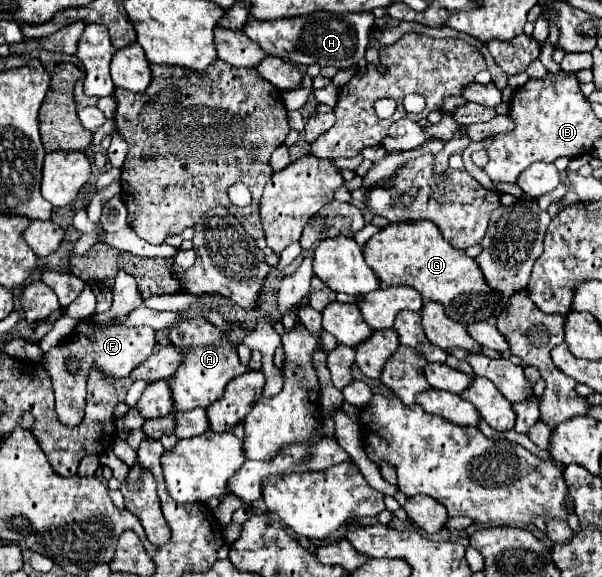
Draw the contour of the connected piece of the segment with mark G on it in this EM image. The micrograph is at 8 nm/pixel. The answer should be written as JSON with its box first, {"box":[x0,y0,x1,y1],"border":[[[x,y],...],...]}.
{"box":[363,222,501,324],"border":[[[407,222],[407,224],[389,224],[379,230],[363,250],[367,264],[375,270],[381,284],[385,286],[411,286],[415,288],[425,302],[433,300],[445,306],[447,316],[473,324],[489,320],[501,304],[501,296],[487,282],[479,266],[465,252],[455,250],[433,222]]]}

